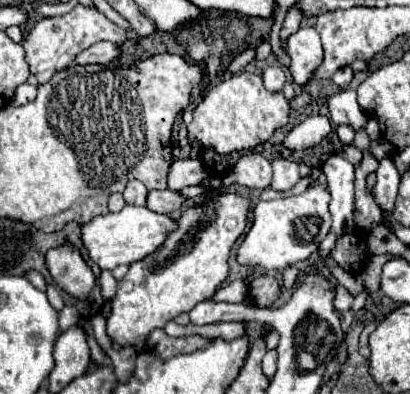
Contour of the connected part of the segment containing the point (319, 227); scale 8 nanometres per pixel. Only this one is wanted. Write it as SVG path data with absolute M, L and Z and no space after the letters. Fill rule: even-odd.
M314 182L306 188L306 192L298 196L278 198L278 200L260 200L254 208L254 224L244 238L244 244L238 248L238 262L250 266L262 266L268 270L284 270L302 260L308 260L314 252L318 252L320 242L332 228L332 216L328 210L330 192L326 186ZM306 222L316 222L316 230L308 228Z

